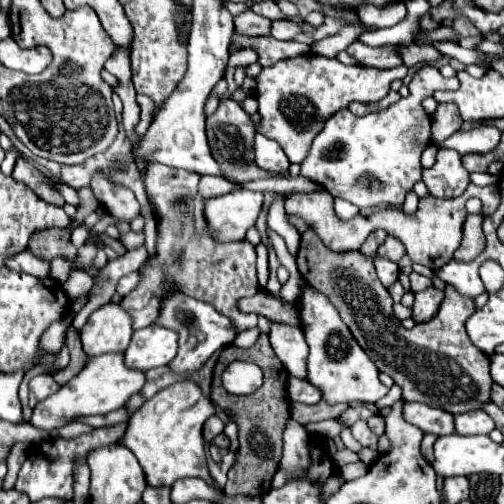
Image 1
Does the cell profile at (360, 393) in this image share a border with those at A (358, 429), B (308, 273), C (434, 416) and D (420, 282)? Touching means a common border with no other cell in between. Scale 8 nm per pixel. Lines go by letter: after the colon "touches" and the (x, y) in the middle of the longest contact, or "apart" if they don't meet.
A: apart
B: touches (345, 324)
C: apart
D: apart

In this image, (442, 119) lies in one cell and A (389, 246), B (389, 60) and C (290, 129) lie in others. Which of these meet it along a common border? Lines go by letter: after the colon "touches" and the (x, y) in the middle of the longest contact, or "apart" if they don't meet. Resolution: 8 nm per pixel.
A: apart
B: apart
C: apart

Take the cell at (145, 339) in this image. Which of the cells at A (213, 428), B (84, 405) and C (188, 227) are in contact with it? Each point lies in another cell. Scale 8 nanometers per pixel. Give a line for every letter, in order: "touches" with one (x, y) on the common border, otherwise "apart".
A: apart
B: touches (131, 367)
C: touches (143, 327)

